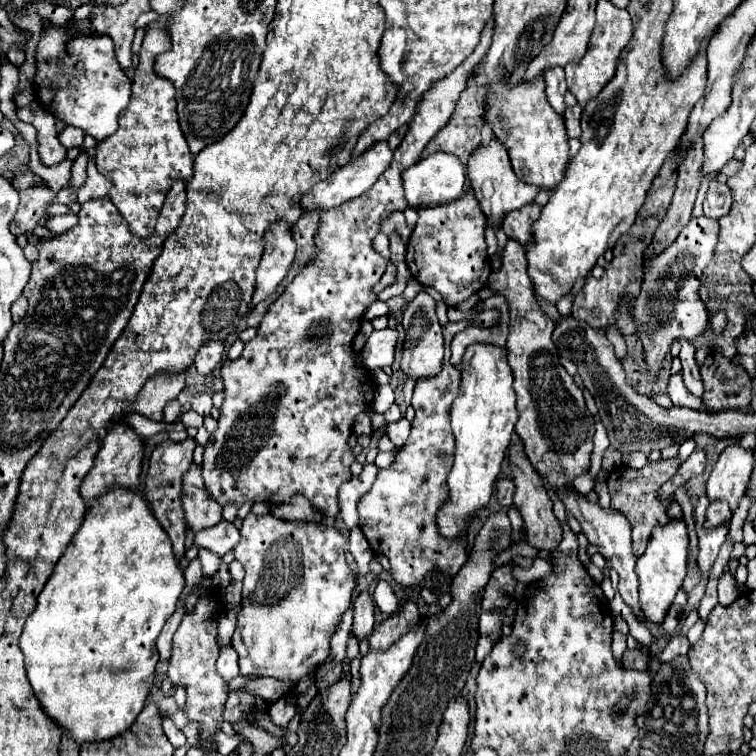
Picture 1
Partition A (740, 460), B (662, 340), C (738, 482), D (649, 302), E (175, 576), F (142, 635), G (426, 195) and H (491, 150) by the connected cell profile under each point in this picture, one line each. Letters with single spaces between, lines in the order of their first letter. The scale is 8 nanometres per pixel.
A C
B D
E F
G
H

